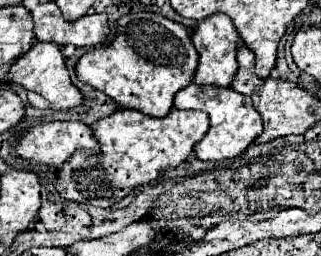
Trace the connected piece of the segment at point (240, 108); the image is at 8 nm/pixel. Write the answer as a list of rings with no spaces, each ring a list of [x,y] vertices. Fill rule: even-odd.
[[[195,82],[189,84],[187,88],[179,90],[175,94],[175,108],[191,108],[191,110],[203,110],[209,114],[211,126],[207,130],[207,134],[195,144],[195,156],[199,160],[223,160],[223,158],[235,158],[239,154],[245,152],[245,148],[249,144],[253,144],[253,140],[261,134],[263,130],[263,122],[259,112],[253,108],[251,98],[243,96],[231,88],[221,88],[221,86],[197,86]]]

